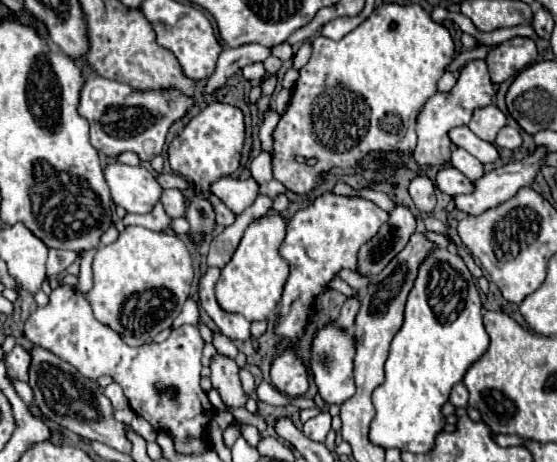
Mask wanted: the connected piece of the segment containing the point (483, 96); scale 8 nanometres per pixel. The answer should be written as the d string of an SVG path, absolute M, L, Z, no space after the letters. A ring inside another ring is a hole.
M475 59L475 61L471 61L469 65L465 65L461 69L459 79L457 79L455 87L449 93L433 95L425 103L425 107L421 109L421 113L417 117L417 145L413 155L419 165L447 163L449 155L451 155L451 149L449 149L451 141L447 137L449 129L459 127L459 125L467 125L469 119L471 119L473 109L493 103L493 95L495 95L495 89L493 89L493 83L489 79L487 65L481 59Z

